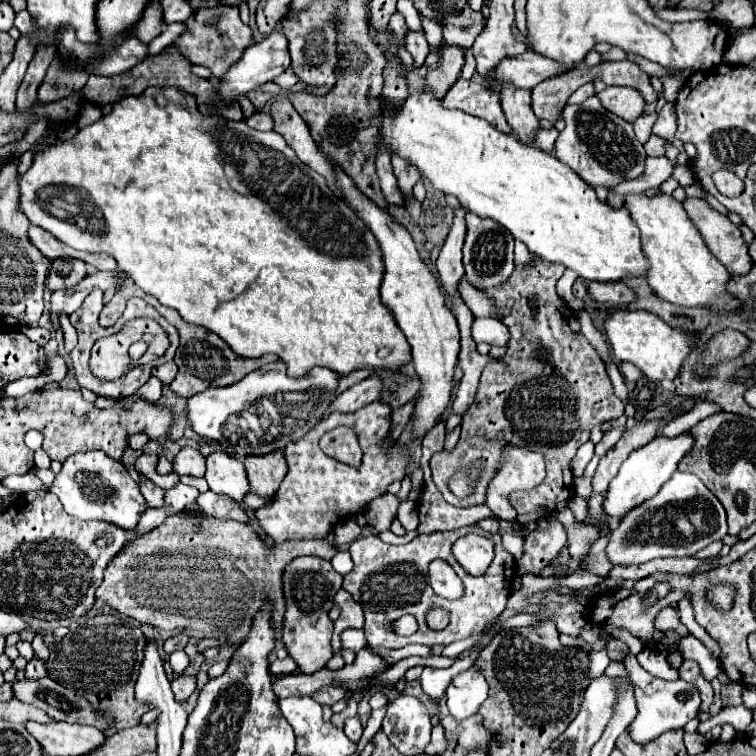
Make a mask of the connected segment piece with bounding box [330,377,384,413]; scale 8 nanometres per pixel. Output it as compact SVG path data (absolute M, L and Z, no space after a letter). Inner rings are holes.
M368 377L356 385L352 385L350 389L346 389L344 393L340 393L330 411L342 411L342 413L348 413L348 411L356 411L360 409L362 405L368 405L370 401L376 401L382 393L384 385L382 385L382 379L380 377Z

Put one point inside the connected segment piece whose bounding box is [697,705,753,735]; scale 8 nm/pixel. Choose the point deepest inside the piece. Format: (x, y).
(740, 717)

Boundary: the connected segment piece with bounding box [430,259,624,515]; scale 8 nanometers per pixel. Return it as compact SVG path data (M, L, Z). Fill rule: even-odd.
M536 259L534 265L536 265L534 271L514 271L510 281L506 281L506 285L502 285L498 289L486 289L486 293L496 299L496 319L500 319L504 325L510 327L510 341L506 345L508 351L504 357L504 363L508 365L508 377L506 377L506 369L500 363L488 363L484 367L474 405L470 405L468 413L462 419L462 435L460 435L456 447L452 451L440 451L440 453L432 455L432 459L430 459L432 479L434 479L436 487L442 491L444 499L456 507L484 503L486 485L490 483L490 477L494 477L494 473L498 469L500 451L506 443L514 443L520 447L540 451L546 457L546 479L535 489L515 491L510 495L510 503L520 515L530 513L530 511L542 511L544 515L550 515L556 501L566 501L574 495L570 461L572 461L576 449L590 439L590 429L598 423L616 419L624 413L624 403L614 395L614 389L606 375L602 359L598 357L598 353L592 349L592 345L580 333L580 323L574 317L574 311L570 311L568 305L556 293L556 281L564 273L562 265L554 265L554 263L542 261L542 259ZM514 357L538 357L538 361L518 365L514 371ZM476 461L480 461L484 465L484 471L476 481L474 493L464 499L459 499L448 488L449 479L458 469L466 467L468 463L476 463Z

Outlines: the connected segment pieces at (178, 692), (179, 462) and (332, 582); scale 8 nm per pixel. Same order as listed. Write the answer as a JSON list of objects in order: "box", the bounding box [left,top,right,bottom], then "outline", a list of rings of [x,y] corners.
[{"box":[172,675,196,703],"outline":[[[180,675],[178,679],[172,681],[172,693],[178,703],[184,703],[196,689],[196,679],[194,677],[184,677]]]},{"box":[172,447,204,477],"outline":[[[182,447],[182,451],[176,455],[172,461],[174,471],[178,475],[194,475],[194,477],[204,477],[204,455],[192,447]]]},{"box":[284,557,342,673],"outline":[[[296,557],[284,569],[284,599],[286,599],[286,613],[284,613],[284,647],[288,655],[296,661],[298,671],[314,673],[330,661],[334,655],[330,649],[330,637],[334,623],[328,619],[328,611],[334,605],[334,593],[340,589],[342,577],[332,569],[330,561],[322,557]]]}]

